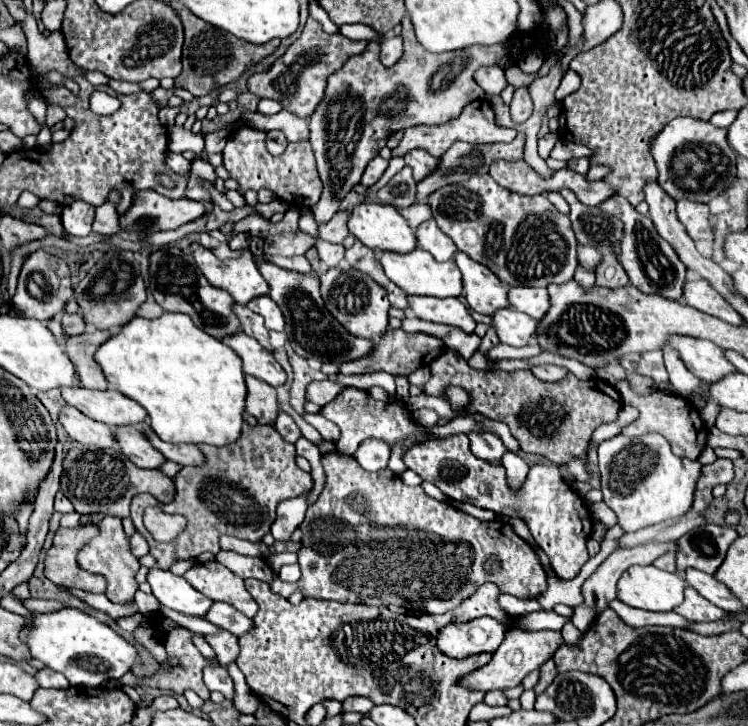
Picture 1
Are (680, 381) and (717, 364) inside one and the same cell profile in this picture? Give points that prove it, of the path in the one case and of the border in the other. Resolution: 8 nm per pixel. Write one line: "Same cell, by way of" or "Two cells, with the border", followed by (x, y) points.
Two cells, with the border (663, 348), (676, 350), (685, 367), (703, 383)

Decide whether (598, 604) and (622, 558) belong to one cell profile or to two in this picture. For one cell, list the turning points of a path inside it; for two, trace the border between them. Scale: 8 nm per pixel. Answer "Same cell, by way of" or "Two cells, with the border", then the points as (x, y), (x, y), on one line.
Same cell, by way of (601, 595)

